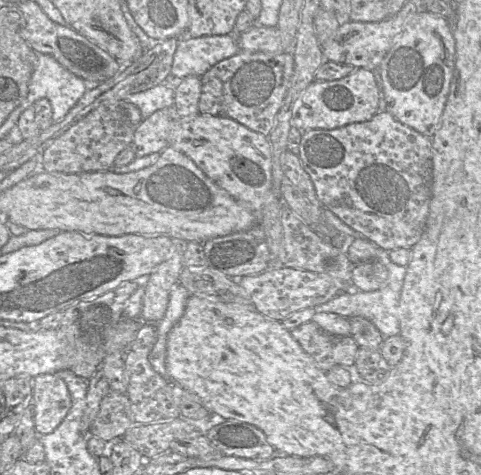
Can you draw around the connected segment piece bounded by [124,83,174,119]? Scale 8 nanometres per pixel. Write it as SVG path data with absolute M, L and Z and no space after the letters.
M166 84L128 95L124 102L135 105L143 119L161 109L172 109L174 105L174 89Z

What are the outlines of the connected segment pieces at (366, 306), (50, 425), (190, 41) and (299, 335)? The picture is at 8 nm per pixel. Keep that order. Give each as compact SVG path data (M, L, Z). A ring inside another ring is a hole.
M378 249L377 260L379 260L388 271L388 279L382 287L370 292L359 291L349 287L346 291L340 292L333 299L313 307L313 309L315 309L316 312L335 313L346 318L361 316L373 323L384 338L398 335L400 333L398 304L406 273L406 266L399 266L393 263L389 259L388 251L383 249Z
M55 374L32 378L31 412L38 435L52 433L71 408L71 396L63 379Z
M236 33L181 37L177 42L170 75L179 79L201 77L212 66L240 51Z
M313 321L301 324L290 334L323 372L337 365L350 367L355 363L359 346L351 336L329 334Z

